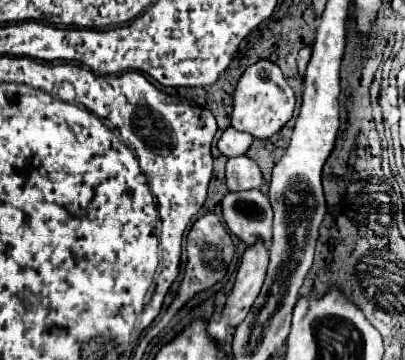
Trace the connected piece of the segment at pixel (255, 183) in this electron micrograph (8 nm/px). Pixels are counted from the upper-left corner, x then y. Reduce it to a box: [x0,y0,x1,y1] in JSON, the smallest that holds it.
[227,155,263,191]

